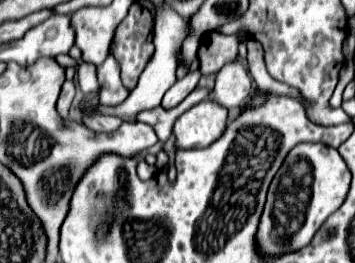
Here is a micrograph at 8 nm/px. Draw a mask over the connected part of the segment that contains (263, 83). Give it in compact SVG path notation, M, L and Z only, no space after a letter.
M254 39L248 41L248 71L250 71L254 83L256 83L260 89L268 89L268 91L272 91L274 95L294 97L296 101L300 101L302 105L306 105L304 97L302 97L296 89L292 89L292 87L288 87L288 85L284 85L284 83L278 83L278 81L274 81L274 79L268 75L268 71L266 71L266 67L264 67L264 53L262 53L262 49L260 49L260 43L254 41Z

